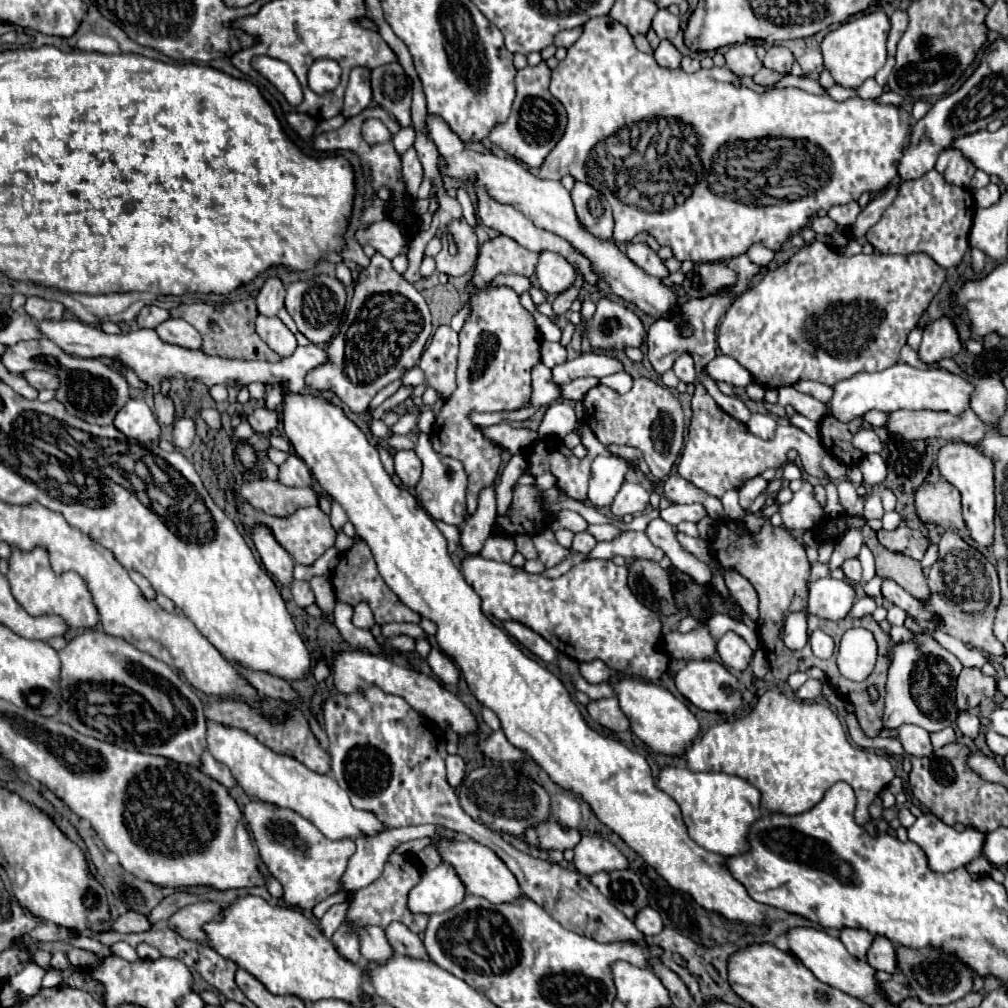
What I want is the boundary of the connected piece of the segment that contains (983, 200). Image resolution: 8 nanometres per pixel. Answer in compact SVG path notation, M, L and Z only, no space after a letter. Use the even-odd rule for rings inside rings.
M989 184L989 186L985 186L985 188L973 190L973 196L975 196L975 204L977 204L979 208L987 208L987 206L999 202L1001 192L999 192L999 186L997 186L997 184Z

